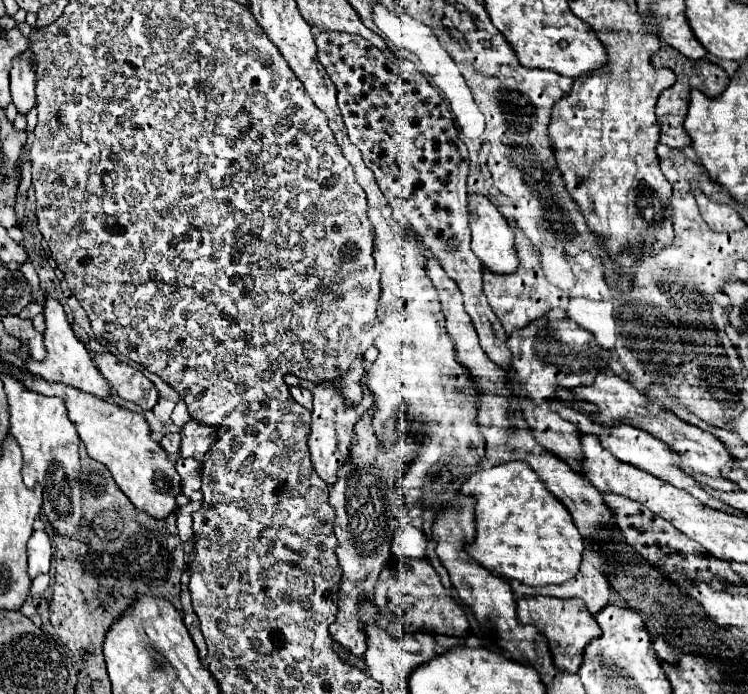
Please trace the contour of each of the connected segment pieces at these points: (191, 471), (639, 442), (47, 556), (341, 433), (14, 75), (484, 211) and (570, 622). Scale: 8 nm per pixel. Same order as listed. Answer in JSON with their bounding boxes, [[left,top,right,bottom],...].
[[176,459,202,501],[548,399,700,499],[28,531,52,579],[286,375,372,485],[10,55,36,113],[468,193,518,273],[518,597,602,673]]

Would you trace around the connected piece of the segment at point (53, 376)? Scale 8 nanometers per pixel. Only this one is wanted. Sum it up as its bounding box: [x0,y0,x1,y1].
[26,297,112,399]

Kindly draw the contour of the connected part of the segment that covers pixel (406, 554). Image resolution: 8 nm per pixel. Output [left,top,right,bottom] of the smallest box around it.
[391,525,428,559]

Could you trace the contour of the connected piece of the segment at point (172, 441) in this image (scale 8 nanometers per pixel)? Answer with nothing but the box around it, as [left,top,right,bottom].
[160,433,182,455]

